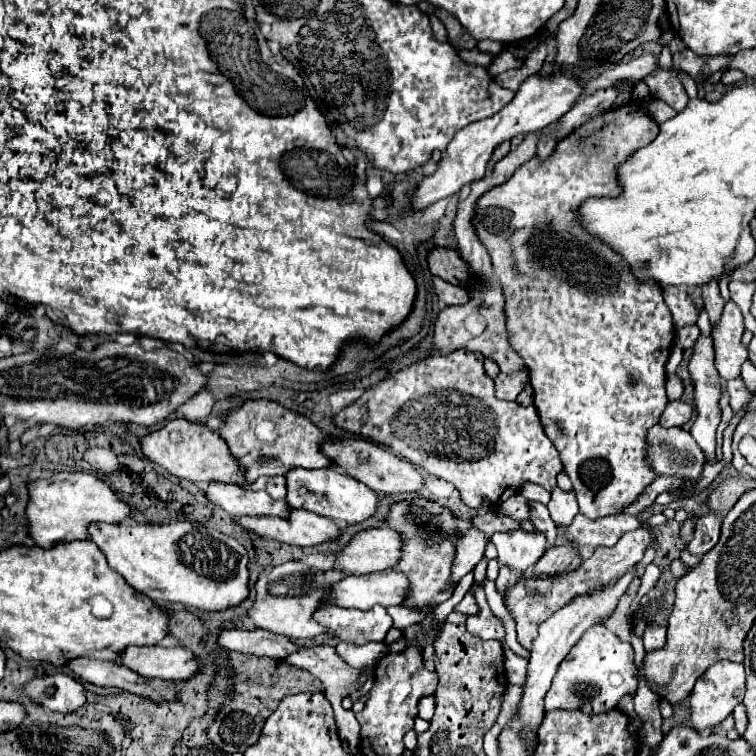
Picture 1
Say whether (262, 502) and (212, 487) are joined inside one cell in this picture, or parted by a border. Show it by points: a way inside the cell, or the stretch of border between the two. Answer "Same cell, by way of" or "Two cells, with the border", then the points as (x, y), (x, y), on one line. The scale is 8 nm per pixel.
Same cell, by way of (244, 503)

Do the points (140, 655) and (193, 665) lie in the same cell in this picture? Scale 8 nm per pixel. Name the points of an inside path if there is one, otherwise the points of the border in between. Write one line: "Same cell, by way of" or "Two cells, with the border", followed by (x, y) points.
Same cell, by way of (189, 666)

